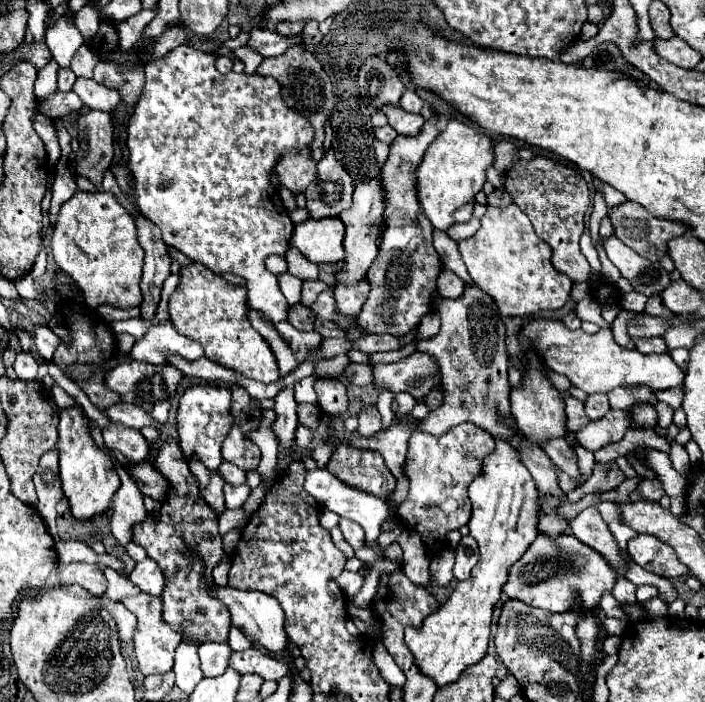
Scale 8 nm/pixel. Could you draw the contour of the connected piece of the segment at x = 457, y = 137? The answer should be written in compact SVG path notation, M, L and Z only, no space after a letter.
M451 117L445 131L429 145L423 163L417 171L417 191L421 207L433 227L445 231L453 223L465 223L471 219L475 195L483 189L487 181L487 167L493 163L495 157L495 141L467 127L463 121Z

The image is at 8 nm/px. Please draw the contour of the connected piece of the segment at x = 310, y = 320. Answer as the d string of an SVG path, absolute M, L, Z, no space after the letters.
M293 305L293 307L289 309L289 313L291 313L289 321L291 321L297 329L301 329L302 331L314 330L315 315L313 315L313 311L311 311L309 307L305 307L305 305Z

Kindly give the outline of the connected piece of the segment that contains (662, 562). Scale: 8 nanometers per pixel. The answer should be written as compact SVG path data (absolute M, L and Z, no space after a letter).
M637 535L627 543L627 549L637 565L645 567L655 575L661 577L687 575L687 567L679 563L675 549L667 547L667 543L663 543L661 539L655 539L655 535Z

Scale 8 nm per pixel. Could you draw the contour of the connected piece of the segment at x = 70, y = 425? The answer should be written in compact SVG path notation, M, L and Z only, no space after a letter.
M81 405L63 409L59 413L61 421L59 421L57 451L59 451L61 481L63 481L63 493L71 503L71 513L75 519L91 519L95 513L103 513L111 505L111 499L121 485L113 459L95 445L89 431L89 419L83 413L85 411Z

